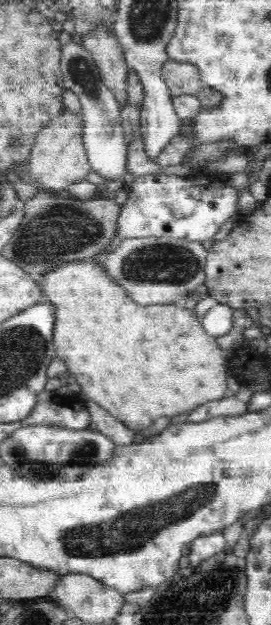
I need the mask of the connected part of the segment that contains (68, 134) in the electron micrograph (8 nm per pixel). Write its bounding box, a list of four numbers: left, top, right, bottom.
[22,110,92,193]

